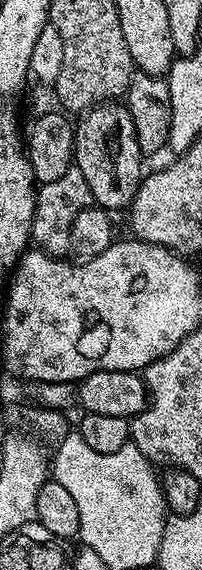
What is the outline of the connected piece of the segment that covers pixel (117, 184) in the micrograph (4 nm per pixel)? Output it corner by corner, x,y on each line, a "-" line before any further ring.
116,100
101,102
79,119
74,166
82,172
82,176
86,176
92,201
97,207
103,207
108,212
131,207
132,198
142,181
140,161
142,155
134,136
134,120
130,120
127,105

